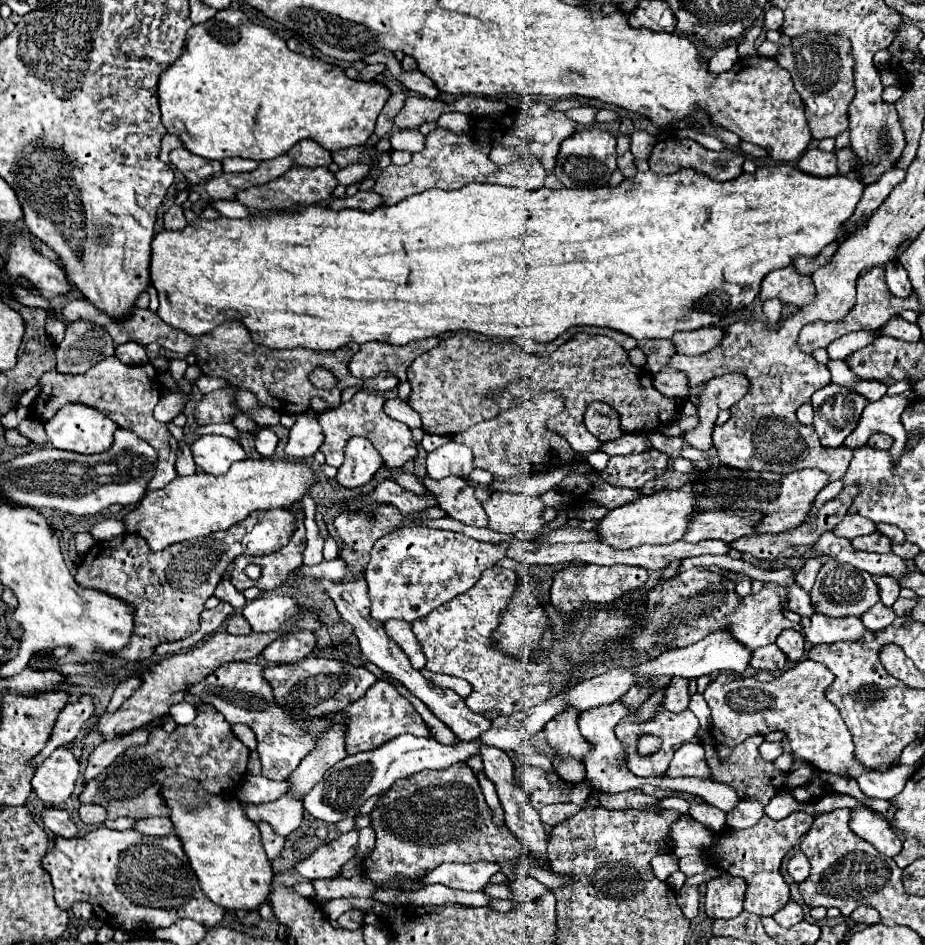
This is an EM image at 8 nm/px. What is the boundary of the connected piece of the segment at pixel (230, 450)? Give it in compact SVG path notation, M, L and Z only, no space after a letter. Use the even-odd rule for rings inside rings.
M222 435L198 437L192 443L192 455L198 469L210 475L224 475L232 463L246 459L244 447L236 439Z

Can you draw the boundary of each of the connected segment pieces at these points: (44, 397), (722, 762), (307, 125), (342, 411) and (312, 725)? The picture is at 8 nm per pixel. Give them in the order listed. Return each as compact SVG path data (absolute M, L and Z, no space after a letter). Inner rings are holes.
M118 357L104 359L96 367L92 367L84 375L62 375L58 371L48 371L40 377L42 391L32 403L32 411L36 413L38 419L48 421L52 415L62 407L62 403L88 403L90 407L96 407L104 415L108 415L118 427L132 429L136 435L146 439L158 453L158 469L156 475L150 479L148 489L160 489L172 479L178 477L176 473L176 439L170 435L164 423L158 423L152 415L158 399L160 399L160 381L156 369L146 363L146 365L126 365Z
M698 729L696 737L700 739L700 743L706 751L706 761L712 767L712 779L720 781L720 783L728 783L730 787L734 787L736 793L740 795L740 799L758 799L762 805L766 805L784 787L784 779L786 779L784 773L774 769L772 763L760 759L760 755L758 755L758 745L764 741L764 737L746 739L744 743L740 743L734 749L720 747L720 743L716 743L710 733L704 733L700 729Z
M222 9L206 23L194 25L188 31L188 39L186 39L186 47L184 47L182 55L166 71L162 71L160 81L158 81L162 125L166 127L166 131L176 135L190 153L196 153L198 157L204 157L204 159L218 159L218 161L222 161L226 157L244 157L244 159L258 159L258 161L274 159L278 155L284 155L292 145L296 145L300 139L306 139L306 137L318 141L328 151L338 151L338 149L346 149L352 145L364 145L370 139L370 135L374 133L376 119L378 119L384 103L388 101L388 97L390 97L390 89L386 85L376 83L376 81L372 81L372 83L352 81L342 73L342 67L338 67L338 65L330 65L320 59L308 59L300 53L292 53L286 47L286 41L280 39L276 33L268 31L262 25L252 25L252 21L242 11L232 11L232 9Z
M358 391L352 397L352 401L342 403L336 409L322 411L318 415L318 423L320 423L322 431L324 431L324 443L322 443L320 451L324 453L328 465L332 465L332 467L342 465L342 461L344 461L344 445L354 435L370 439L370 443L382 453L384 465L388 465L390 469L398 469L406 461L412 461L416 457L416 443L412 441L410 427L406 423L402 423L402 421L396 421L396 419L388 417L382 411L382 405L384 405L384 397L380 397L376 393L368 393L368 391Z
M230 661L220 665L200 683L188 687L186 695L196 699L198 703L214 705L228 723L246 723L258 737L258 753L262 761L262 775L274 781L284 781L300 761L312 753L320 735L334 725L330 715L312 717L312 719L294 719L284 707L280 707L274 699L270 683L264 679L264 667L258 663L246 661Z

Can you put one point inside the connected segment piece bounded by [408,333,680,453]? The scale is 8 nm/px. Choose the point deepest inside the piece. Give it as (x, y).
(463, 380)

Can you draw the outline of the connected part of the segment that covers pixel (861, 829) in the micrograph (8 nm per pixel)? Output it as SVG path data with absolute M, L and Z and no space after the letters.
M868 807L852 809L852 831L872 843L880 853L888 857L896 857L902 851L902 841L896 831L890 827L886 817L872 813Z

